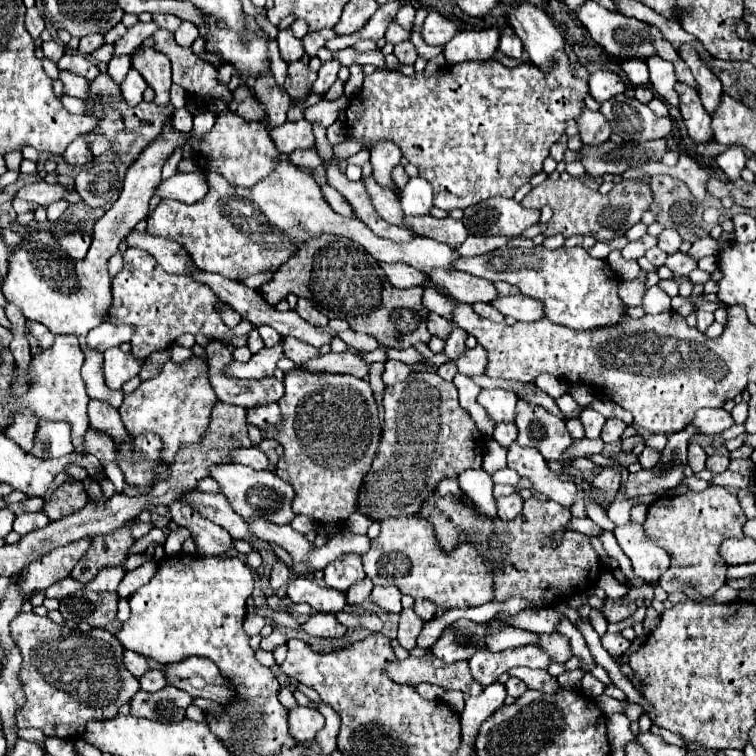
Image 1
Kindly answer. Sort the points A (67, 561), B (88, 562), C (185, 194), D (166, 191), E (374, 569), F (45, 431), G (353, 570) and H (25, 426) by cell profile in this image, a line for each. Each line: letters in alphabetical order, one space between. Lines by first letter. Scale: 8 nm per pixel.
A
B
C D
E
F
G
H

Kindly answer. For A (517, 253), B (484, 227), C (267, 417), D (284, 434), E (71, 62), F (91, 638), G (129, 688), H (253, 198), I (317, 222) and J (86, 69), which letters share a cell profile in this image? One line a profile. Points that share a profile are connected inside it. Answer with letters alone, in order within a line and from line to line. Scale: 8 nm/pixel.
A
B
C
D
E J
F G
H I

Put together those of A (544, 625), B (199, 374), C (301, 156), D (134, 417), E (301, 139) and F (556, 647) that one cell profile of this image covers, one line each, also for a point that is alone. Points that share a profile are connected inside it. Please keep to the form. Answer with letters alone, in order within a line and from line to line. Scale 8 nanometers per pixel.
A
B D
C
E
F

